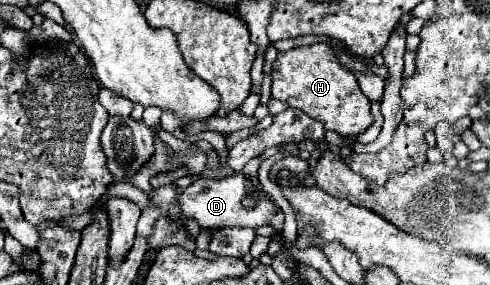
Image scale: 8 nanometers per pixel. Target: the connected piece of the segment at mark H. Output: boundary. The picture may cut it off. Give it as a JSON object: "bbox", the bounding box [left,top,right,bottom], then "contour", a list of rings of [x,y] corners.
{"bbox":[271,43,373,135],"contour":[[[325,43],[295,47],[279,53],[273,63],[271,93],[275,99],[283,99],[289,107],[305,111],[309,117],[323,121],[325,131],[337,131],[339,135],[359,135],[373,123],[371,103],[361,93],[357,77],[349,71],[335,51]]]}

